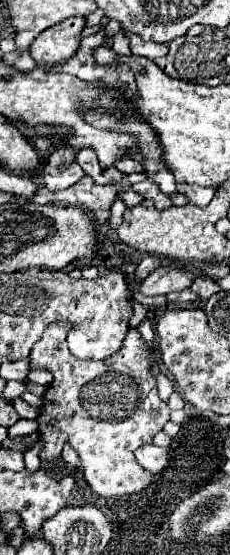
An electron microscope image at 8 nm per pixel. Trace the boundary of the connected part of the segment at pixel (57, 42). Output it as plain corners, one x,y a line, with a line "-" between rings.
69,17
51,29
43,31
29,47
35,61
59,63
75,55
81,41
81,29
85,27
85,17

